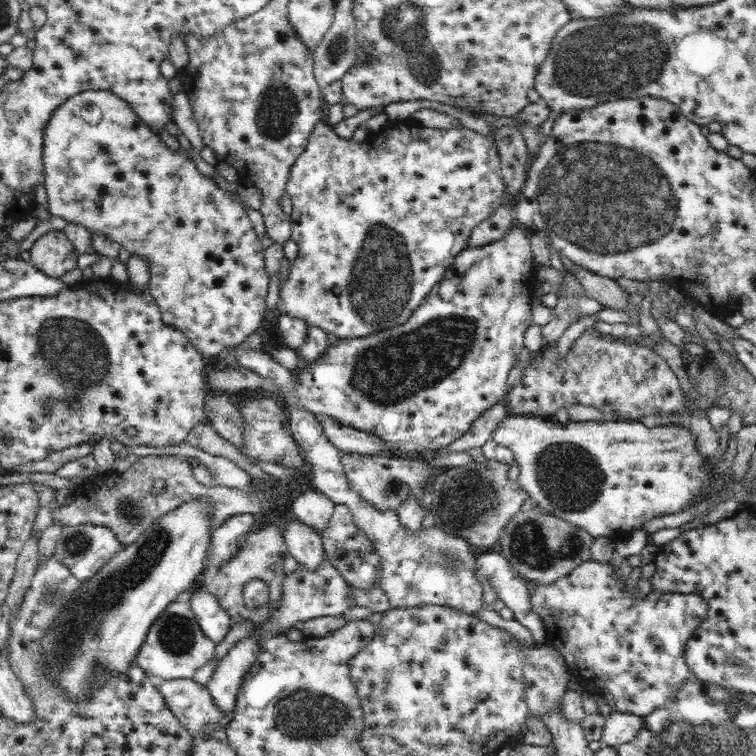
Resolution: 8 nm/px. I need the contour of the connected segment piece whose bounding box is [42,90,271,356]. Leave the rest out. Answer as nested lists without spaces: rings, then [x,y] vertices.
[[[109,90],[81,92],[60,104],[44,130],[42,150],[44,185],[49,200],[49,212],[54,216],[60,216],[67,223],[73,222],[84,226],[91,233],[103,232],[121,244],[131,255],[138,255],[144,259],[151,272],[147,291],[154,297],[159,306],[162,320],[166,324],[178,327],[202,356],[222,355],[226,348],[242,346],[247,336],[262,330],[262,321],[267,310],[268,283],[271,276],[264,263],[265,250],[262,243],[258,239],[254,227],[252,227],[248,214],[242,207],[242,202],[232,194],[233,188],[224,185],[221,180],[202,175],[194,161],[184,153],[182,147],[176,152],[168,148],[159,135],[139,119],[129,103]]]

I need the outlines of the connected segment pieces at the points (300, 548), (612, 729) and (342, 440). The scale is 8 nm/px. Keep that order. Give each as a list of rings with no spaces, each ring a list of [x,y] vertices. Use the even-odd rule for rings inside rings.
[[[298,519],[290,520],[283,529],[283,536],[289,556],[294,558],[297,565],[310,572],[320,568],[326,556],[322,538],[312,527]]]
[[[613,711],[606,716],[603,727],[602,743],[618,748],[633,741],[643,725],[643,717],[626,712]]]
[[[318,415],[317,418],[322,423],[322,431],[328,440],[342,453],[381,454],[387,449],[376,435],[344,425],[330,416]]]

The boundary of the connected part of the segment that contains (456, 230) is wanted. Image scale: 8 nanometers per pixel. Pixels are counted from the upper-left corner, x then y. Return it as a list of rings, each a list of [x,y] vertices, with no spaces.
[[[411,117],[389,122],[378,132],[371,132],[362,142],[338,136],[326,119],[321,120],[309,136],[304,152],[301,152],[292,164],[286,184],[285,192],[290,195],[293,202],[290,216],[291,239],[298,245],[298,252],[297,258],[291,263],[285,283],[280,286],[280,299],[286,306],[286,314],[302,319],[310,327],[322,328],[326,333],[332,332],[338,339],[362,339],[363,336],[404,324],[410,319],[411,314],[422,304],[426,295],[439,284],[446,267],[454,262],[460,251],[467,248],[472,229],[486,220],[500,205],[504,204],[507,198],[503,167],[494,139],[484,137],[462,126],[458,130],[425,128]]]

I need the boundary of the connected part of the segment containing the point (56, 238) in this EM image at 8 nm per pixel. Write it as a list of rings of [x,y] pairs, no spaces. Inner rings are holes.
[[[49,230],[36,240],[29,252],[32,265],[50,278],[60,278],[78,266],[79,252],[63,230]]]

